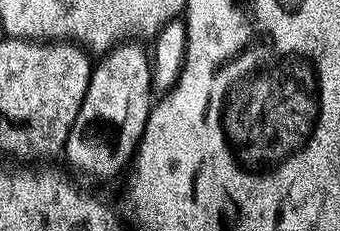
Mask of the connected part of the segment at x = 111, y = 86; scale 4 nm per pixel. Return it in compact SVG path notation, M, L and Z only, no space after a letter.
M122 42L94 63L87 94L83 94L83 106L75 114L75 126L71 126L63 149L63 160L74 173L78 172L78 177L109 180L121 171L122 175L132 161L155 103L153 66L145 48L141 42Z

